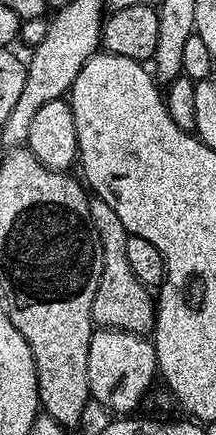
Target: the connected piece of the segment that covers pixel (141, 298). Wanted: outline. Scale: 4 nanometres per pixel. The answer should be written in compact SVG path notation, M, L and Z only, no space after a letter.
M97 196L90 198L90 215L98 233L104 256L104 268L100 276L100 284L96 288L96 296L92 300L92 316L94 325L107 330L123 330L129 334L149 335L154 328L154 312L156 298L147 287L132 276L132 268L128 268L128 255L124 252L127 232L124 224L120 224L120 216L104 204Z

